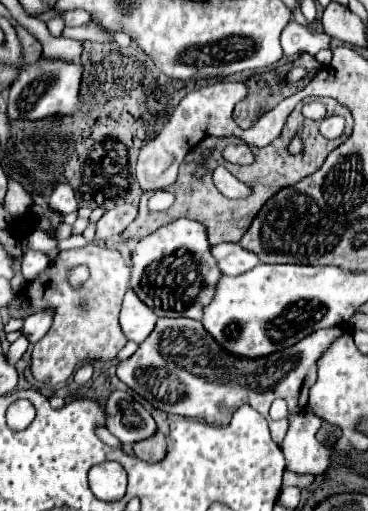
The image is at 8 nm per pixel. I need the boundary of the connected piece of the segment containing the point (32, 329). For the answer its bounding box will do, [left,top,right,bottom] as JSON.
[22,310,54,344]

